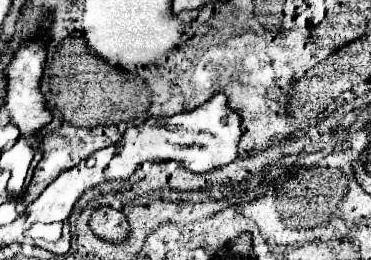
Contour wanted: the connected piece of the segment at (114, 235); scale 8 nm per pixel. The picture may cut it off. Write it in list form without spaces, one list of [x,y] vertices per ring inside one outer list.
[[[100,207],[90,217],[90,229],[100,239],[108,239],[110,243],[122,243],[128,237],[130,225],[124,213],[112,207]]]

